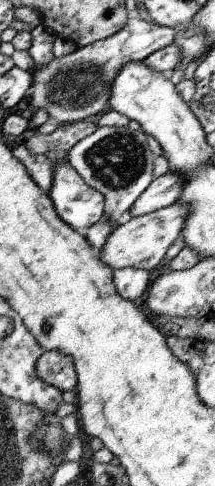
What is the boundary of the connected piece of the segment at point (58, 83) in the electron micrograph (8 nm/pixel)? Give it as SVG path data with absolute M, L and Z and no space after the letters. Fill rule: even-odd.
M128 19L120 31L107 39L74 49L66 57L53 57L44 67L28 69L32 75L32 85L23 105L32 108L33 111L46 111L48 121L58 126L93 119L107 109L110 83L118 69L126 61L143 61L150 53L172 45L177 30L174 27L156 25L154 21Z

